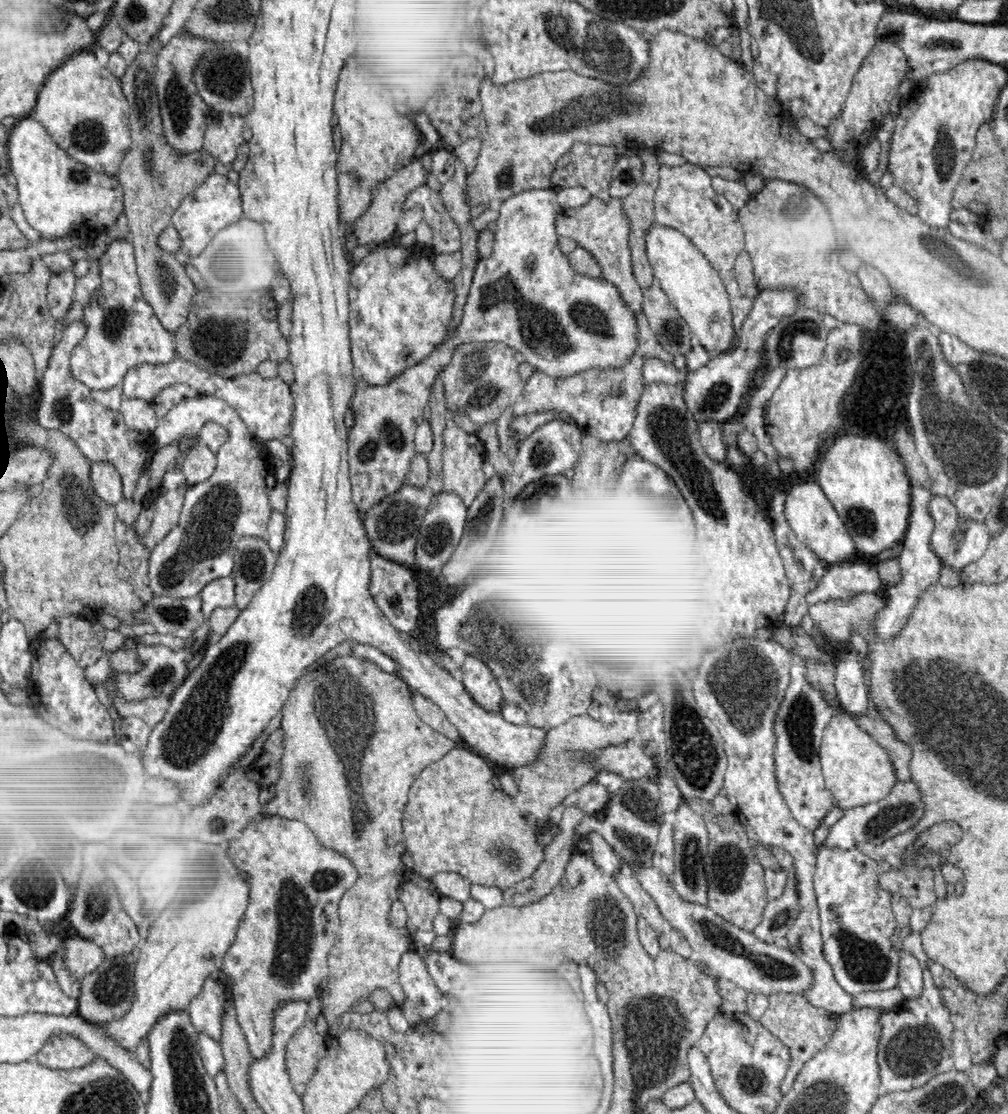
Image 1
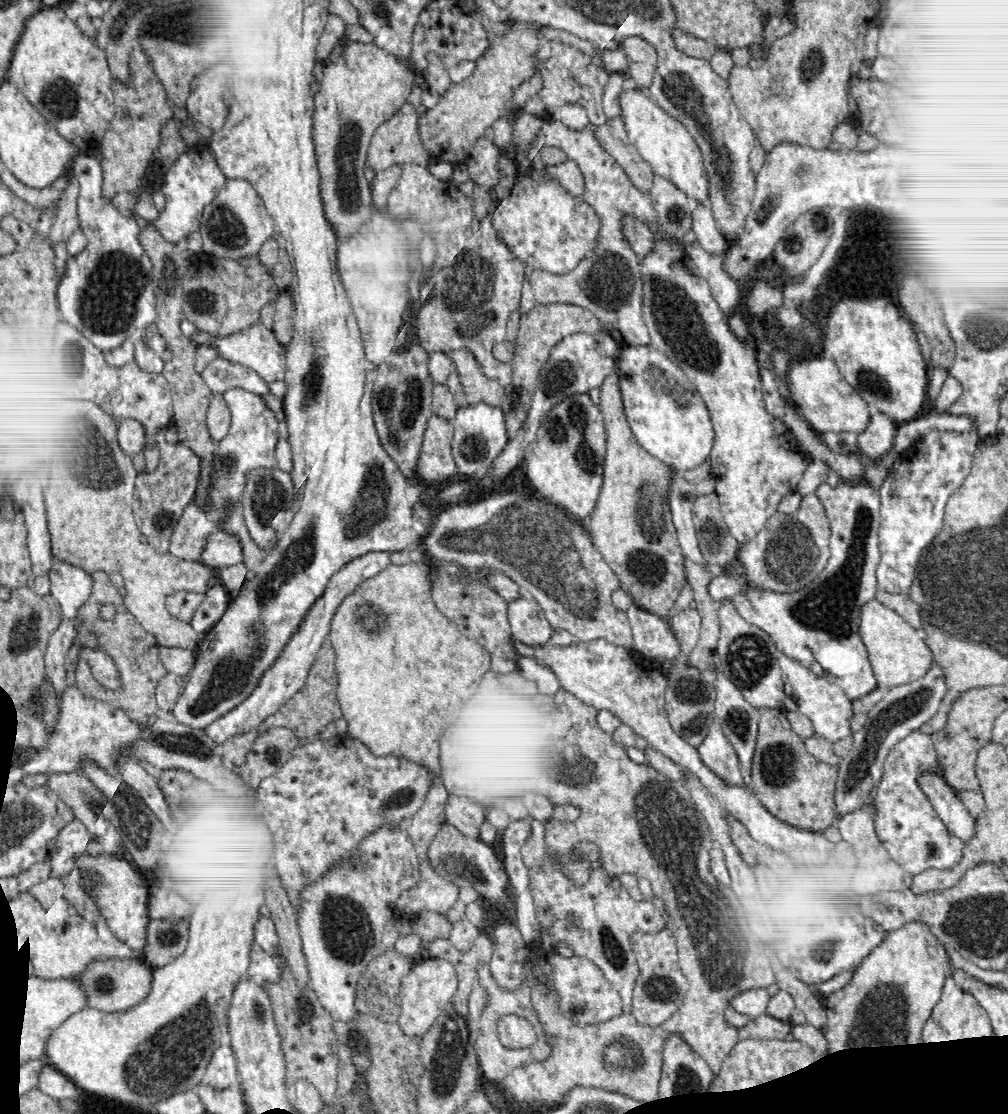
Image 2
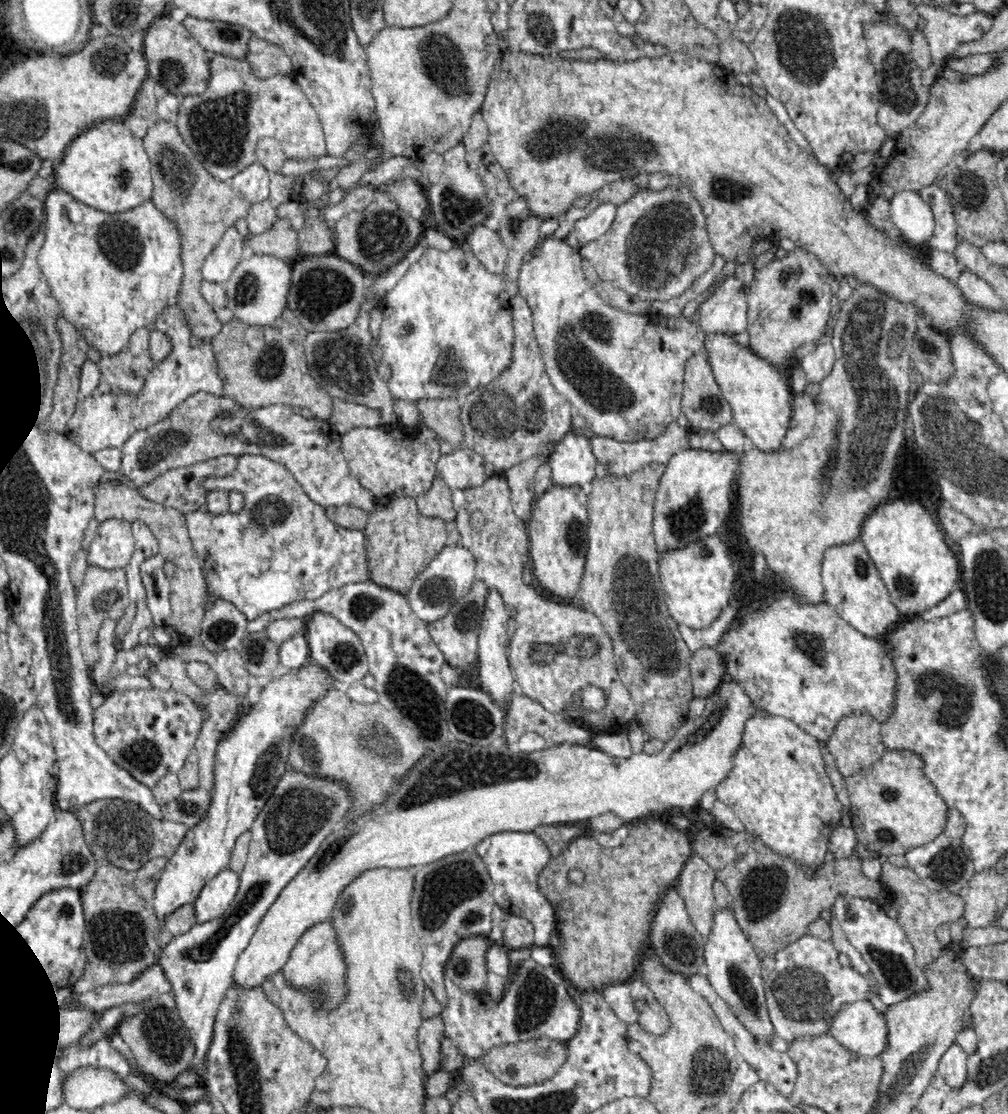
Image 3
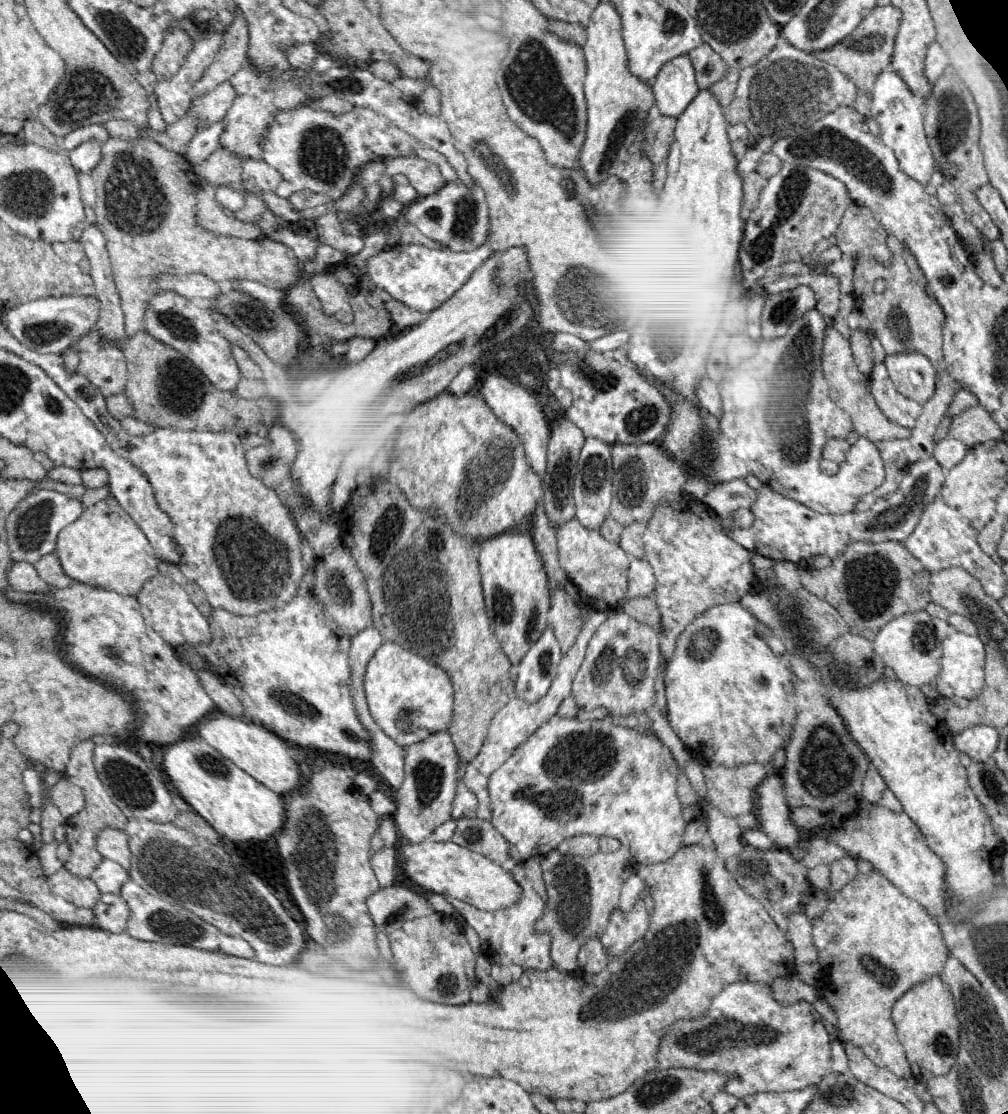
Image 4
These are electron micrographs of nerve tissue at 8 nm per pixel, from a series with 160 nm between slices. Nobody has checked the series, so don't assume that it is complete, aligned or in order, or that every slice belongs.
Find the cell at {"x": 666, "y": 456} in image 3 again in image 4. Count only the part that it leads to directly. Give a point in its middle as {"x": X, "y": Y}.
{"x": 509, "y": 727}

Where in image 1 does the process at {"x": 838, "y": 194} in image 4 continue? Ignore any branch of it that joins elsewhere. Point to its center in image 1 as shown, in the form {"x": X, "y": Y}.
{"x": 163, "y": 671}

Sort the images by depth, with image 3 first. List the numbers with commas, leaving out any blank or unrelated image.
3, 4, 1, 2

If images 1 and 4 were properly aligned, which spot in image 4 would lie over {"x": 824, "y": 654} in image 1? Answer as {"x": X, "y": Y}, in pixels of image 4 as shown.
{"x": 201, "y": 643}

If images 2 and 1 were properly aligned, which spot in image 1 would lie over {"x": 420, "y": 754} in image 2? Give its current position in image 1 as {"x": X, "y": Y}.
{"x": 361, "y": 827}

